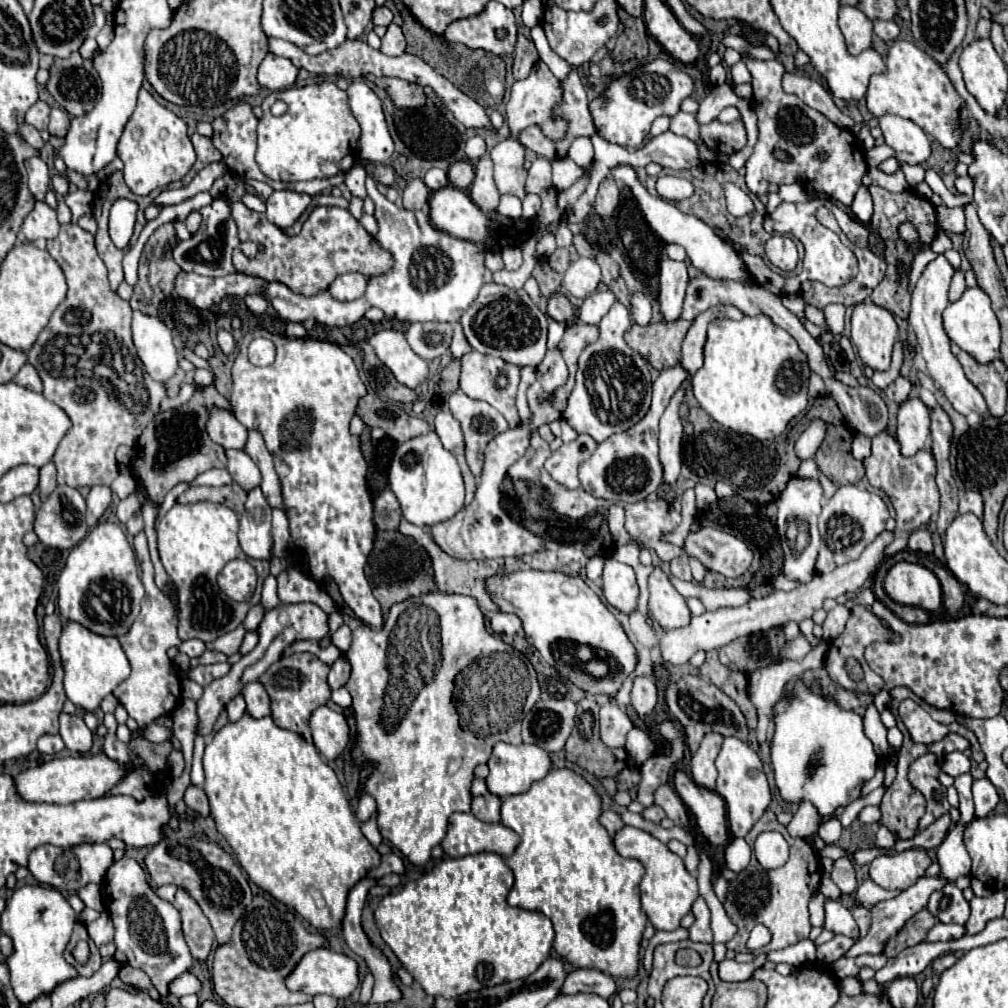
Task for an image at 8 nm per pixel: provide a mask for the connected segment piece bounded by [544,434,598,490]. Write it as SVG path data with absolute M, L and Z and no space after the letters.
M582 434L574 442L562 444L556 452L552 452L544 468L548 470L552 480L562 484L566 490L576 490L580 488L578 466L592 456L596 446L598 444L594 442L594 438L590 438L588 434Z

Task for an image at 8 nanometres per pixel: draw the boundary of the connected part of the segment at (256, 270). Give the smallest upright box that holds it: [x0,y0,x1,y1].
[232,202,394,294]

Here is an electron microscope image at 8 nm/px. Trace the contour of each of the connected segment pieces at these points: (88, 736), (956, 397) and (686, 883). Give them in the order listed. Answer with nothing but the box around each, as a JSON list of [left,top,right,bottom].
[[60,714,92,754],[908,254,990,418],[614,826,698,932]]

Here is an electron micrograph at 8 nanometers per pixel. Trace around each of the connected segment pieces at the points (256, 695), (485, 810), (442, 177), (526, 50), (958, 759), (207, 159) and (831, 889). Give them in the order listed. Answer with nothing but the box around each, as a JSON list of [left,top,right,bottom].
[[242,680,270,718],[472,794,500,822],[424,168,448,192],[514,38,538,78],[942,752,970,778],[182,134,222,186],[820,878,842,900]]

